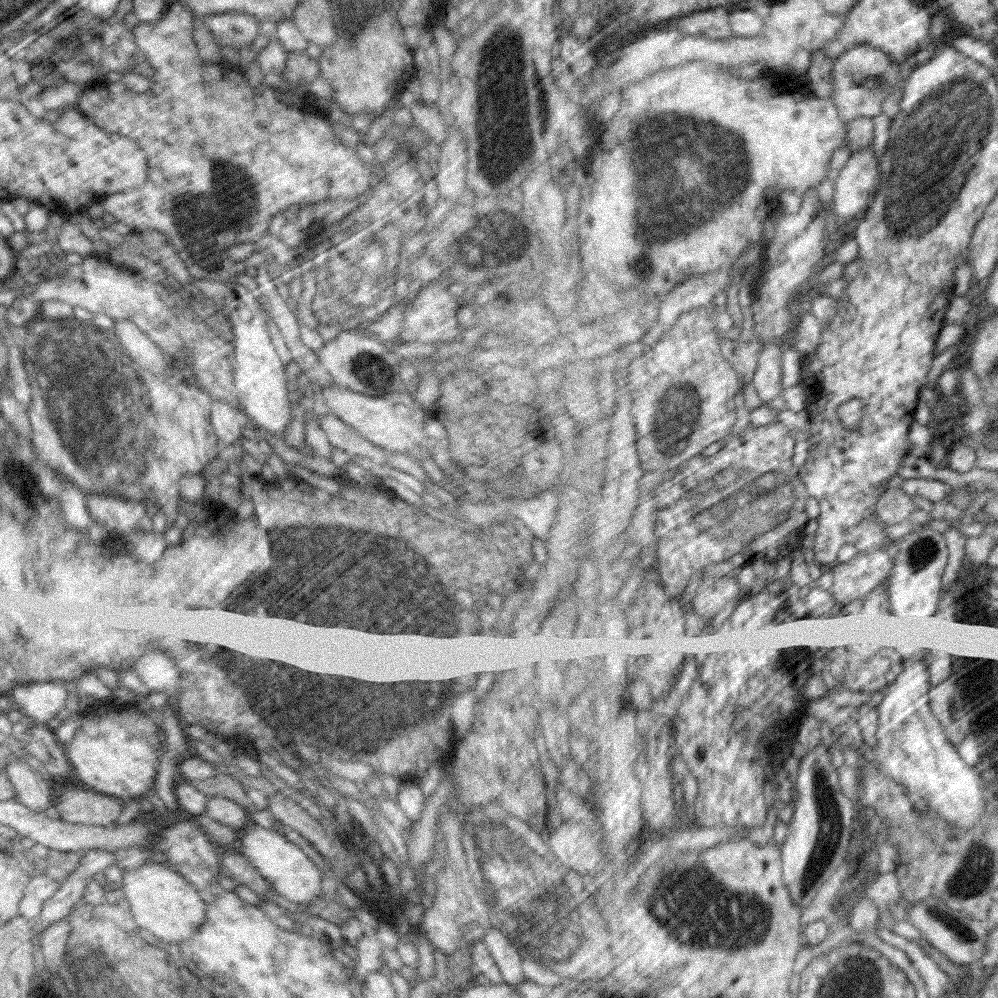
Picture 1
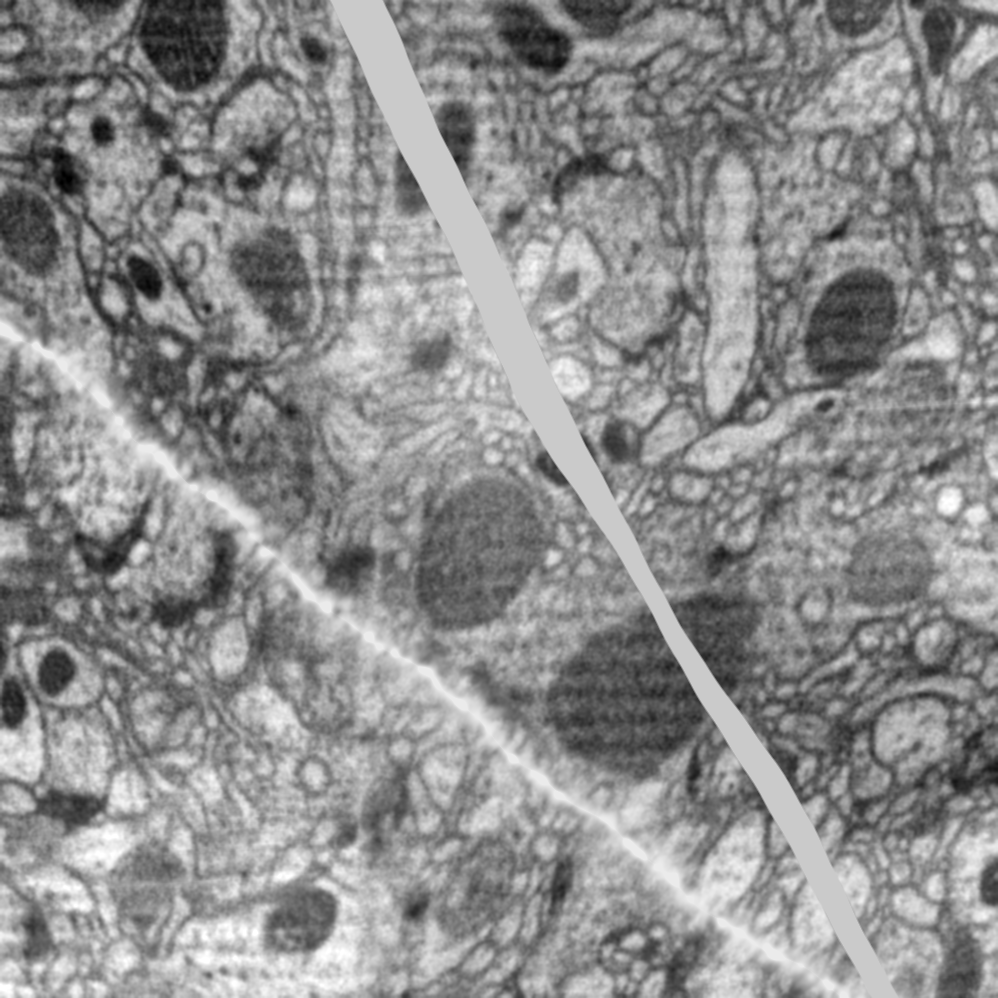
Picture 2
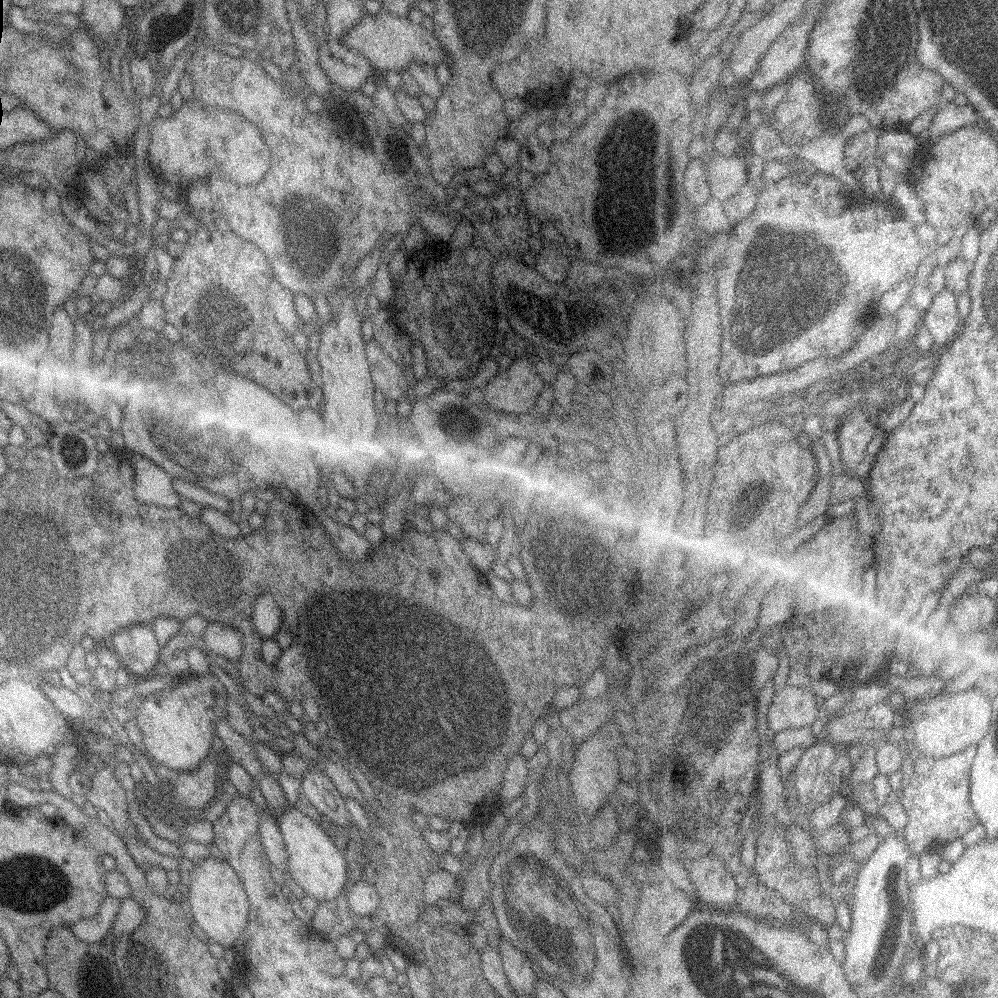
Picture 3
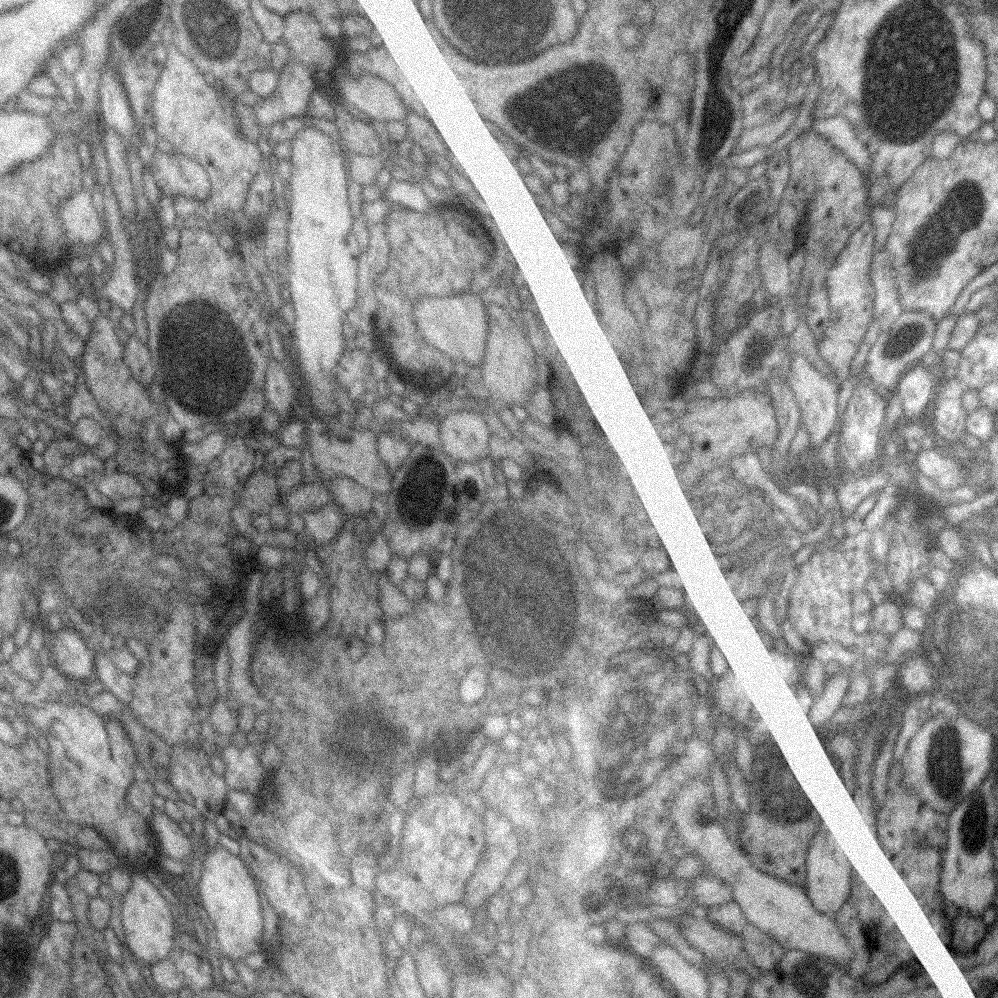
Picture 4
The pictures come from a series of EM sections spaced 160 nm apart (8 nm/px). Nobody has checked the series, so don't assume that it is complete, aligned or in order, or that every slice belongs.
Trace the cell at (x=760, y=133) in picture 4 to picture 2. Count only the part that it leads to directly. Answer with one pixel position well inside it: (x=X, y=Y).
(x=283, y=58)

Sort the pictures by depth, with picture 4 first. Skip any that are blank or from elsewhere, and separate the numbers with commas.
4, 2, 3, 1

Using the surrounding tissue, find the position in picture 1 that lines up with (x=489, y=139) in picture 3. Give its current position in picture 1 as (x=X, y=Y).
(x=383, y=74)

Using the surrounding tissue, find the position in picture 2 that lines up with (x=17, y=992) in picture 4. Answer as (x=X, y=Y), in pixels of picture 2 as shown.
(x=964, y=980)

